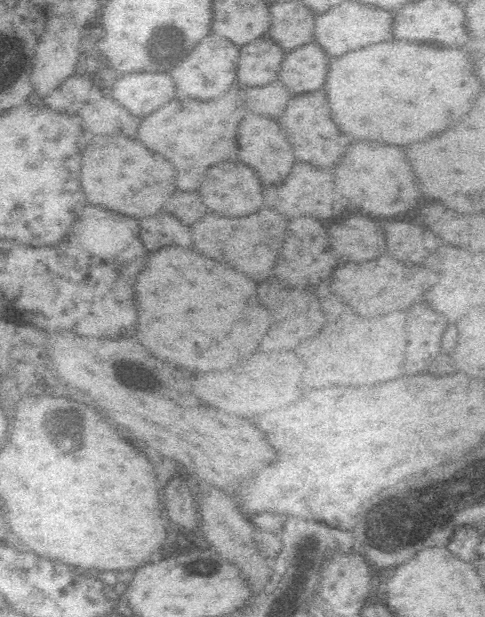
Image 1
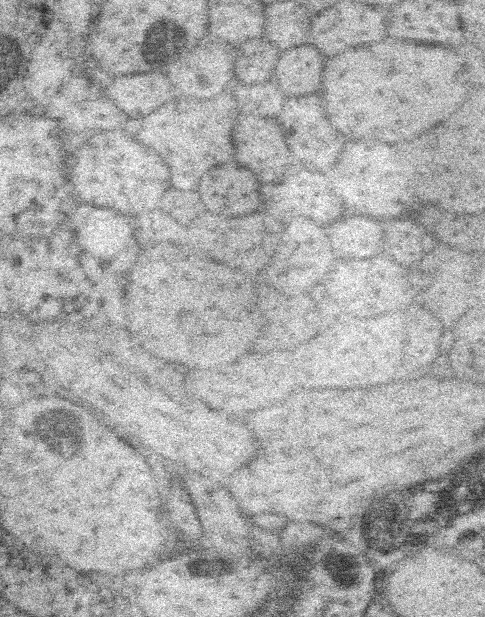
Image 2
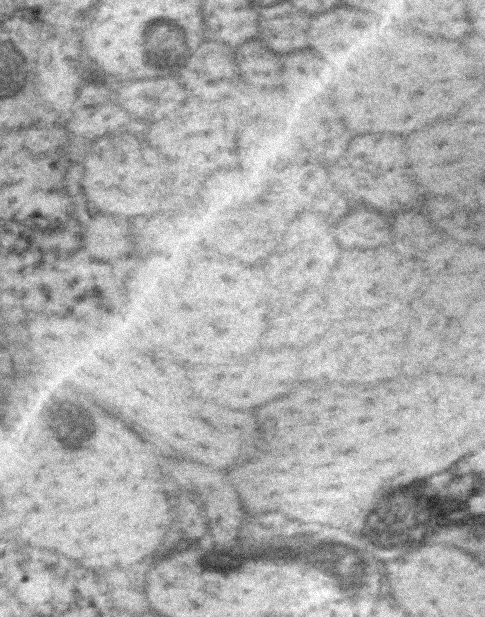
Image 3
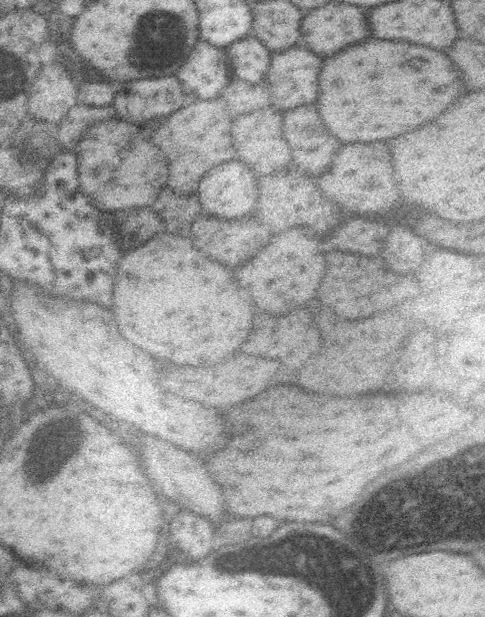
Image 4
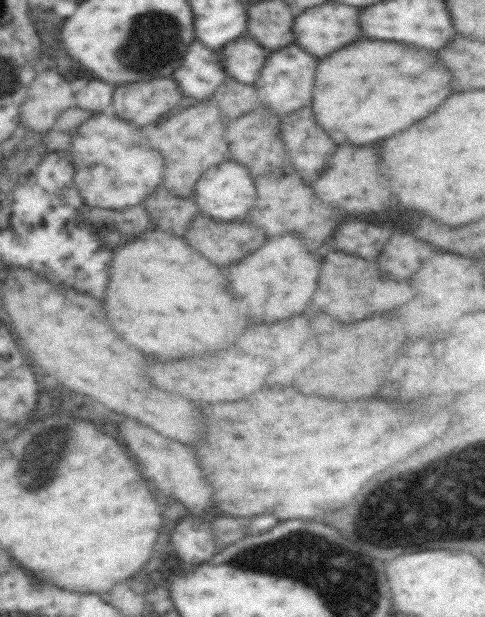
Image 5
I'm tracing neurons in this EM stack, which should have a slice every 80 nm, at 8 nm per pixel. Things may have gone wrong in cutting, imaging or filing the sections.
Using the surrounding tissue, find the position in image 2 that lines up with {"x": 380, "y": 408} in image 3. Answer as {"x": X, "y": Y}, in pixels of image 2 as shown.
{"x": 375, "y": 413}

